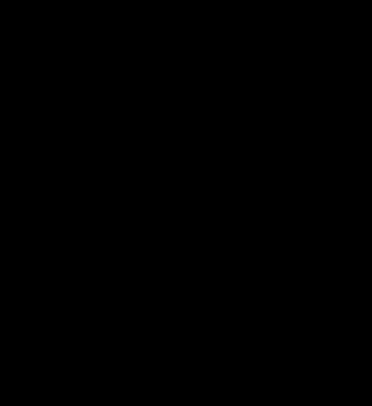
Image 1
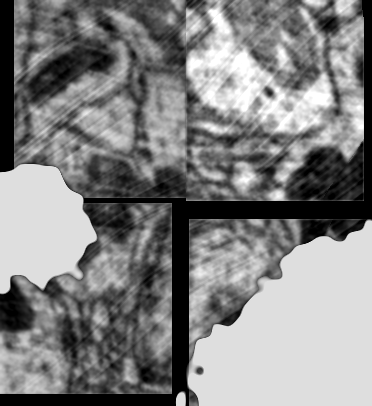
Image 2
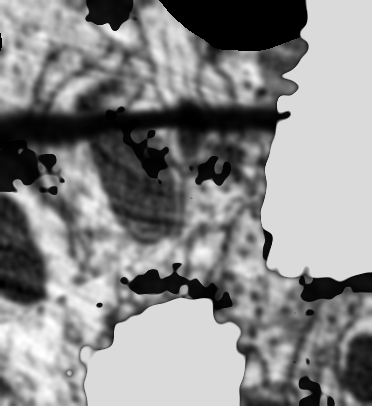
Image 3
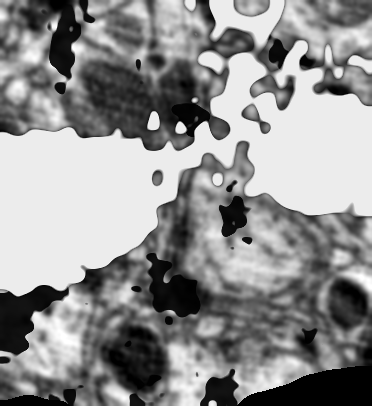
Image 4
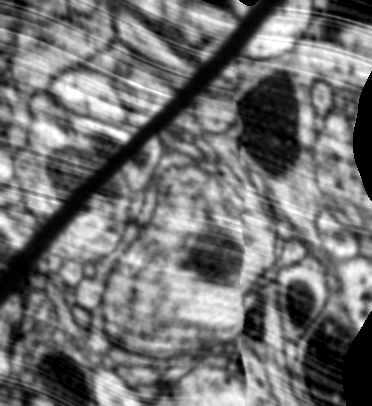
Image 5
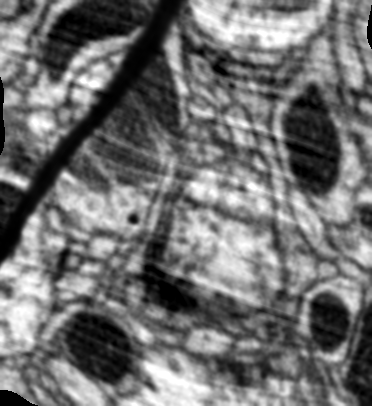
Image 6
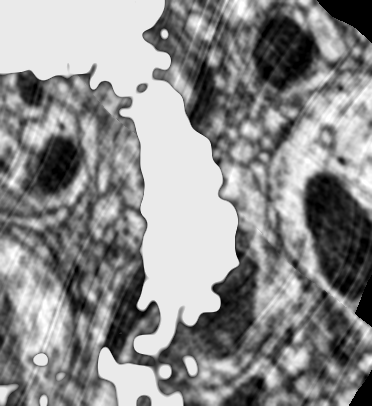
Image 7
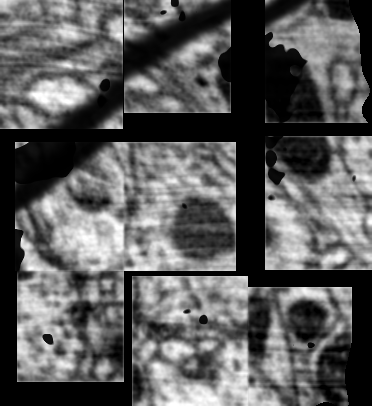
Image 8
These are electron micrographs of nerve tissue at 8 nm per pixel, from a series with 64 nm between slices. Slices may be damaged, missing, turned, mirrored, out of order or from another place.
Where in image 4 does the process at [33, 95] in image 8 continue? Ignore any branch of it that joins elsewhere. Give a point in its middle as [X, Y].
[129, 32]

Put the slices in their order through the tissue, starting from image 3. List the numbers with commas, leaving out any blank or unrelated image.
3, 7, 6, 4, 2, 5, 8

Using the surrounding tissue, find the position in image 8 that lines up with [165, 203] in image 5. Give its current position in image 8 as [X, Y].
[145, 190]

